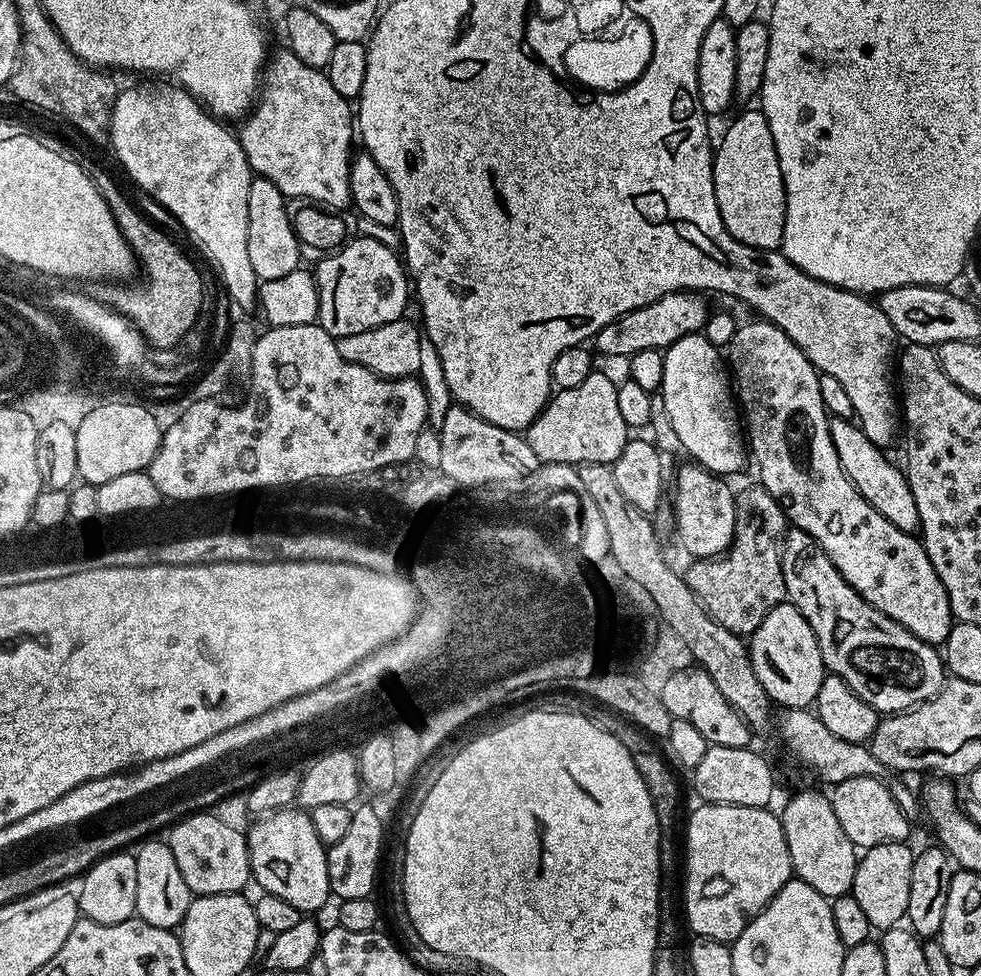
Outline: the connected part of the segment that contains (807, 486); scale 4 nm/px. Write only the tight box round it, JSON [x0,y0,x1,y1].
[726,318,954,645]

